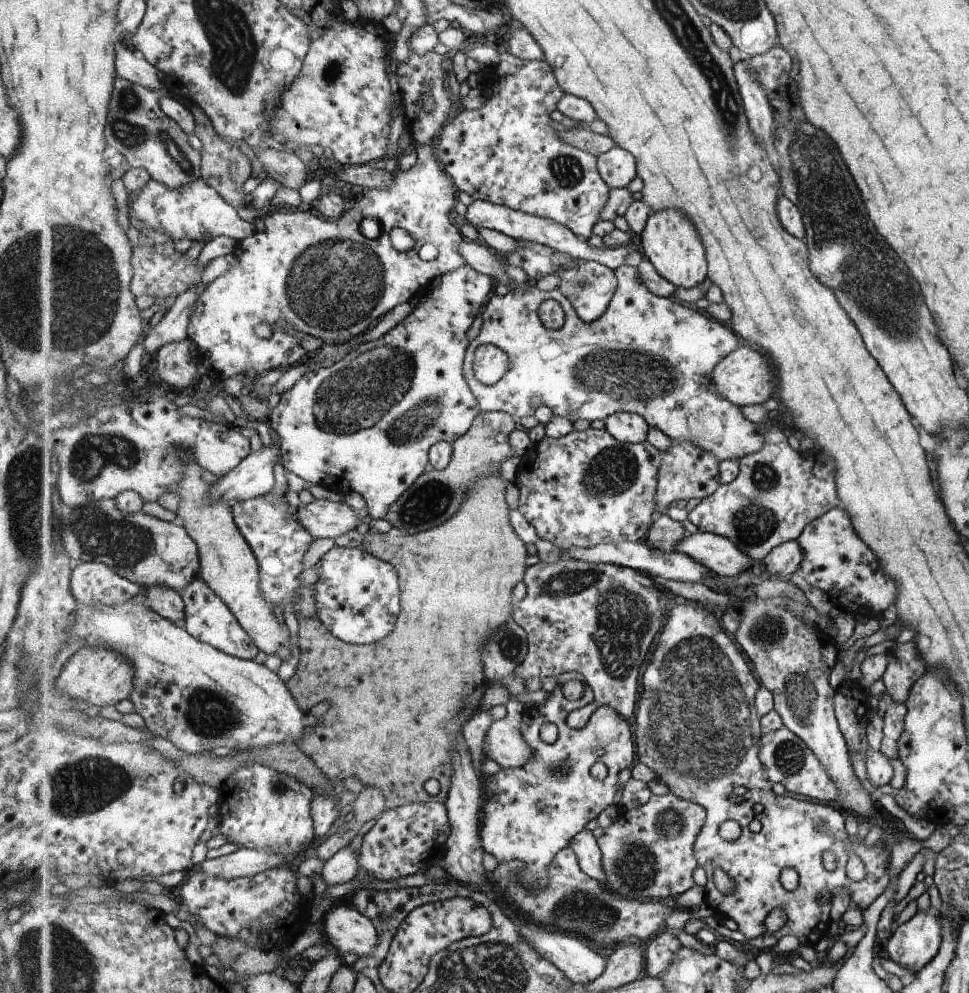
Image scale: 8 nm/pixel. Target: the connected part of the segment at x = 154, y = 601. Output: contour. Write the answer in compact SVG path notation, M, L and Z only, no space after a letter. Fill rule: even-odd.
M156 585L143 588L143 592L148 606L160 616L167 617L173 623L186 618L186 605L179 591L166 585Z

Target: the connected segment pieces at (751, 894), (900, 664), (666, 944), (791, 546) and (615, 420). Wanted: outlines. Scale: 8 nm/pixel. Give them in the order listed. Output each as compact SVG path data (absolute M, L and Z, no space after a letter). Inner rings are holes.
M773 792L773 804L763 804L764 811L761 816L755 812L755 806L757 804L703 804L708 811L708 818L696 841L697 861L709 877L705 887L705 902L723 918L733 919L738 925L738 931L748 940L759 938L768 932L767 916L775 908L783 908L789 920L787 925L773 936L781 940L793 935L803 945L813 948L819 940L827 937L828 928L832 923L830 899L842 889L852 897L853 905L861 910L870 908L885 892L885 880L889 880L889 866L885 862L889 862L889 856L885 854L883 842L887 837L883 836L873 846L865 846L857 835L851 838L847 834L845 812L827 804L815 804L811 800L801 800L789 794L777 796ZM755 819L760 819L762 823L762 829L757 834L749 830L749 824ZM727 820L736 821L742 828L742 835L732 842L727 842L719 834L719 826ZM819 820L824 821L823 828L819 826ZM847 841L850 841L852 851L866 868L866 875L859 882L853 882L847 876ZM835 846L839 854L843 854L843 868L837 868L837 872L829 872L823 866L823 854L833 850ZM719 867L729 874L735 884L731 893L720 892L714 882L714 873ZM785 868L794 869L800 878L799 887L793 892L787 892L781 884L781 872ZM823 891L826 891L826 896L830 898L821 904L818 893Z
M905 642L905 644L896 644L895 650L889 652L886 656L888 665L885 668L883 678L885 690L891 697L893 702L905 703L905 698L908 698L909 690L912 685L926 672L923 666L921 656L917 654L913 642Z
M662 932L652 939L644 957L646 973L650 977L661 977L676 962L682 950L681 942L669 932Z
M798 541L777 546L763 561L764 571L772 578L790 580L803 563L803 550Z
M617 412L604 422L606 430L620 442L636 444L648 441L651 427L639 414Z

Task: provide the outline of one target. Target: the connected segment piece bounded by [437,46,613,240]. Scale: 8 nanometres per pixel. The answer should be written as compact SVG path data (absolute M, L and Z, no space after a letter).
M506 46L497 48L501 55L500 62L491 70L493 78L486 100L481 103L481 108L464 108L452 117L441 132L441 140L437 142L437 158L457 188L471 194L473 200L492 201L512 210L551 218L567 226L573 235L587 240L594 234L613 189L600 174L598 158L564 142L559 132L549 124L551 119L558 116L559 102L566 94L553 66L545 59L521 59L510 54Z

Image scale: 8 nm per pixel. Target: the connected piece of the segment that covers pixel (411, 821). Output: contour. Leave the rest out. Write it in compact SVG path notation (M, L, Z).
M430 801L429 803L414 803L397 808L388 808L364 836L358 862L360 868L369 877L389 883L418 873L427 874L437 860L444 859L451 836L452 822L445 803Z

